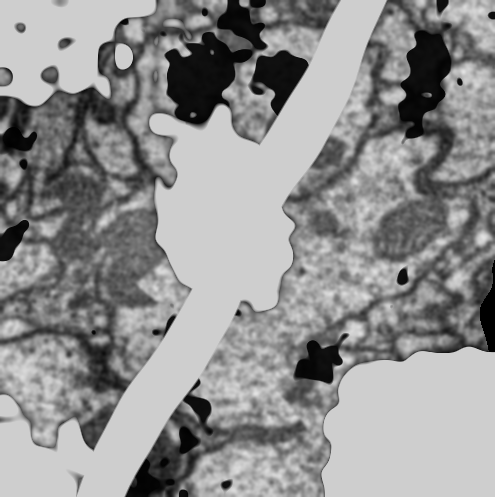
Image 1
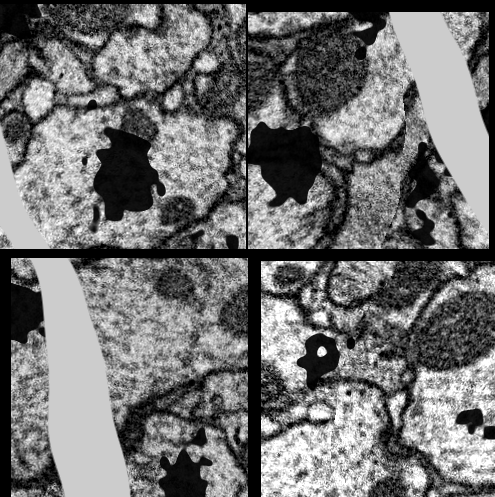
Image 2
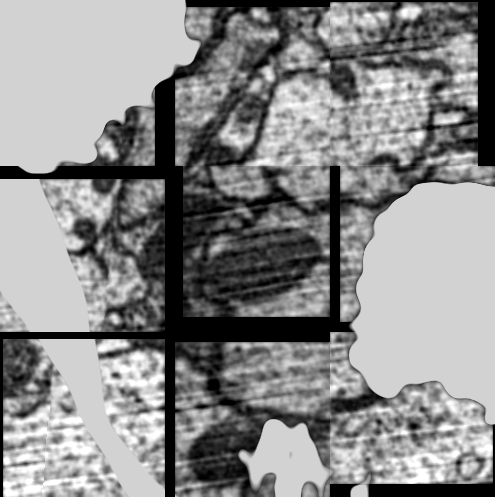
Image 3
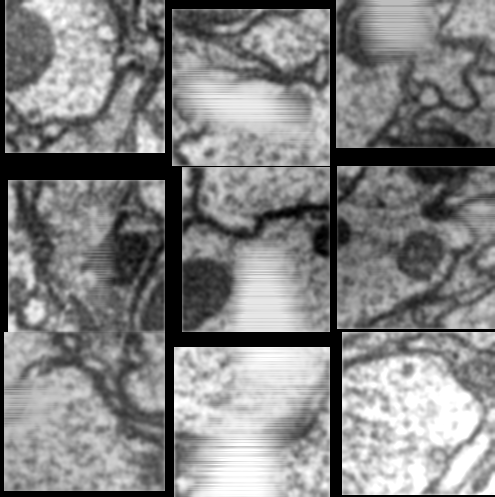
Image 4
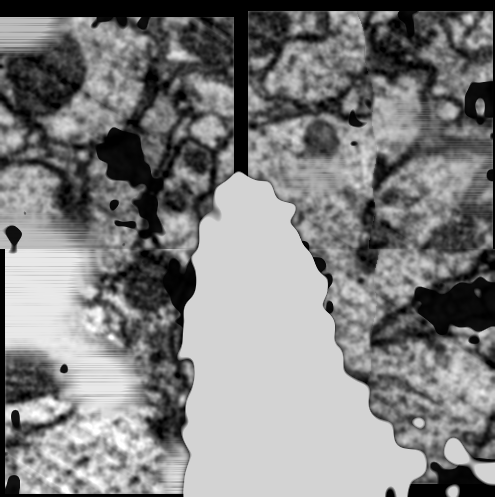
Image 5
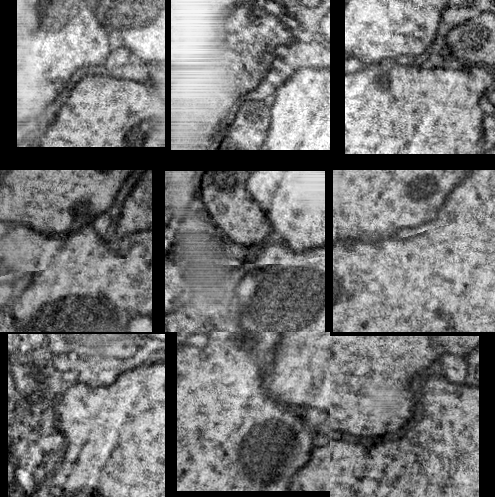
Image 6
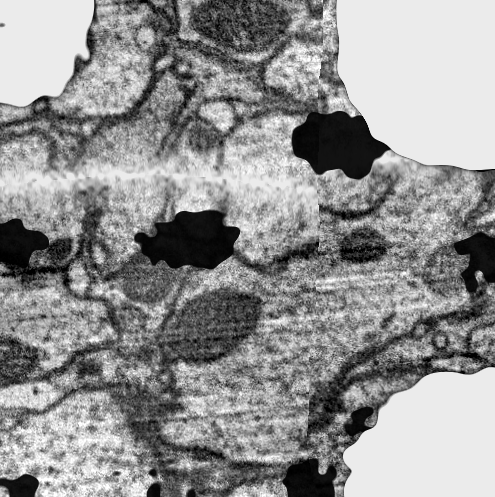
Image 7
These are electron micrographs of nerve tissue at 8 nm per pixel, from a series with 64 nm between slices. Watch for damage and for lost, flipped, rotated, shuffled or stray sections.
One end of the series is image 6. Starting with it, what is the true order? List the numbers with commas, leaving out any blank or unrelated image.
6, 3, 1, 2, 5, 7, 4

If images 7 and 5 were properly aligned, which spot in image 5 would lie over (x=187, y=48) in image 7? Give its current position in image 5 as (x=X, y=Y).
(x=173, y=69)

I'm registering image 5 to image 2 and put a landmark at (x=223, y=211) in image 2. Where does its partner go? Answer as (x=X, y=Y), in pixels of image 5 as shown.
(x=421, y=157)

